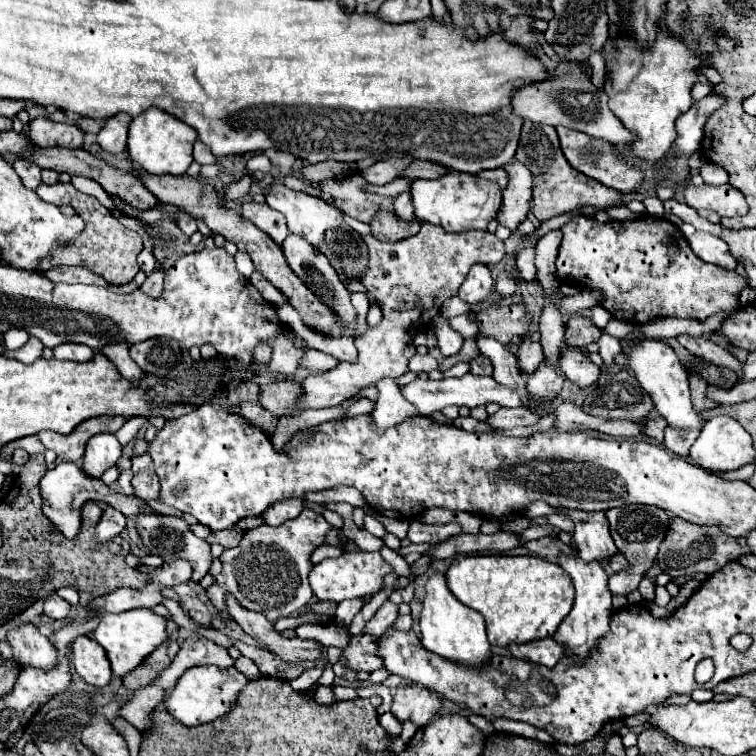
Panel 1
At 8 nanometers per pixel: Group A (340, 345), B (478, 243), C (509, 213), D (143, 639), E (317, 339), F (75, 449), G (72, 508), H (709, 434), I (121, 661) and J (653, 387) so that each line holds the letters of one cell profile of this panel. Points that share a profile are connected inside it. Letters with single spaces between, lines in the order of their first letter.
A E
B
C
D I
F
G
H
J

